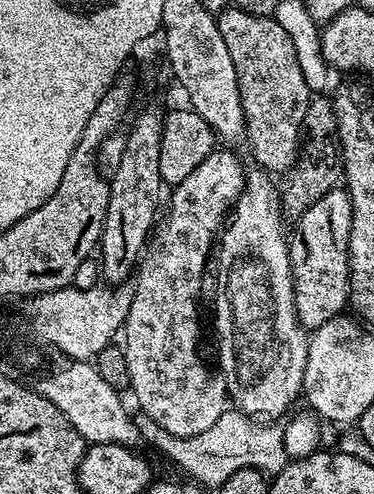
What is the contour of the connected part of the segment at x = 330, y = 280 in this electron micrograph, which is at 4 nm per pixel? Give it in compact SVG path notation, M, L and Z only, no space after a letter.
M345 187L333 188L324 198L320 198L312 206L308 206L306 213L297 217L298 224L292 228L290 246L290 265L294 279L294 305L298 311L298 321L303 328L313 330L324 326L333 316L343 315L350 299L350 226L352 224L352 206L350 195Z

